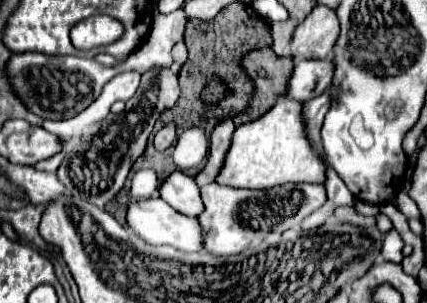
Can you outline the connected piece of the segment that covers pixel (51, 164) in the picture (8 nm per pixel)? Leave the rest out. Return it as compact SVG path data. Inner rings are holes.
M60 151L58 155L52 155L52 157L50 157L50 159L46 159L46 161L40 161L36 167L38 167L38 169L42 169L42 171L56 171L62 159L64 159L64 151Z

